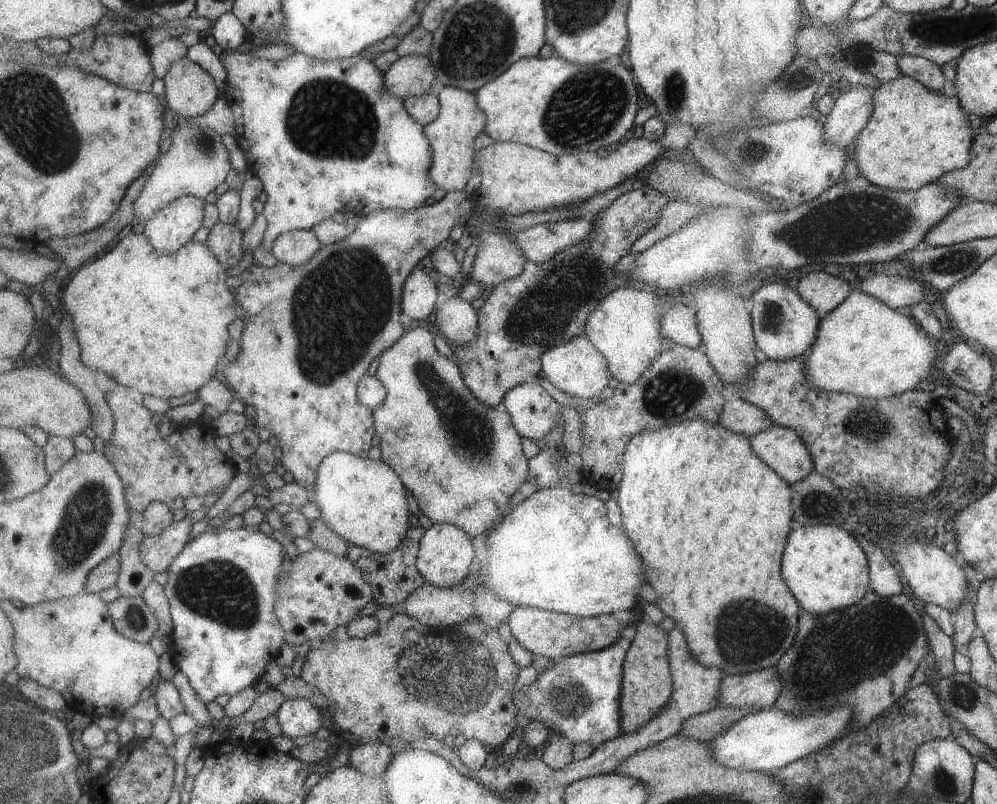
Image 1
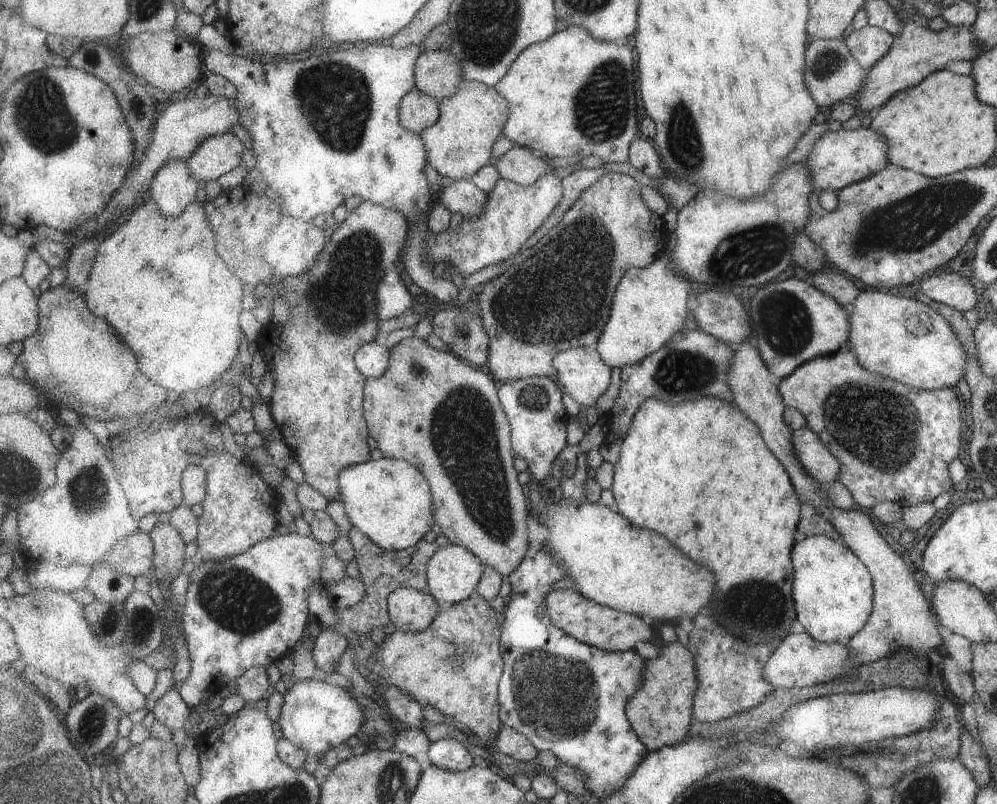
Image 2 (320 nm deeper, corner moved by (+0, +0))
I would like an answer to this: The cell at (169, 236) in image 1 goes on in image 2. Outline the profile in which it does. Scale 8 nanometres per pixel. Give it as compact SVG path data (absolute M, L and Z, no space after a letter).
M171 160L156 174L150 194L167 217L179 217L197 200L202 187L188 160Z

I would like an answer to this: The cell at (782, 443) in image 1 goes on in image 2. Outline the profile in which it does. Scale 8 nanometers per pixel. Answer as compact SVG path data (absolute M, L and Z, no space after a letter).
M809 428L792 431L792 451L801 468L817 483L834 482L840 474L840 462Z

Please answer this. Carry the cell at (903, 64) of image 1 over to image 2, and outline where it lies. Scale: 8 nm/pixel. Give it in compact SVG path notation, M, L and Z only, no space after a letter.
M875 26L855 29L844 40L845 46L861 68L869 69L891 50L894 36Z

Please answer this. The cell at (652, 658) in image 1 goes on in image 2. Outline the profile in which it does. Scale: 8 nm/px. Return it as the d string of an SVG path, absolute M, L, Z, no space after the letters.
M679 640L673 644L665 644L660 649L656 658L646 660L641 688L629 698L626 707L626 714L635 734L650 752L678 745L685 740L694 722L693 704L699 688L692 649L683 646Z

